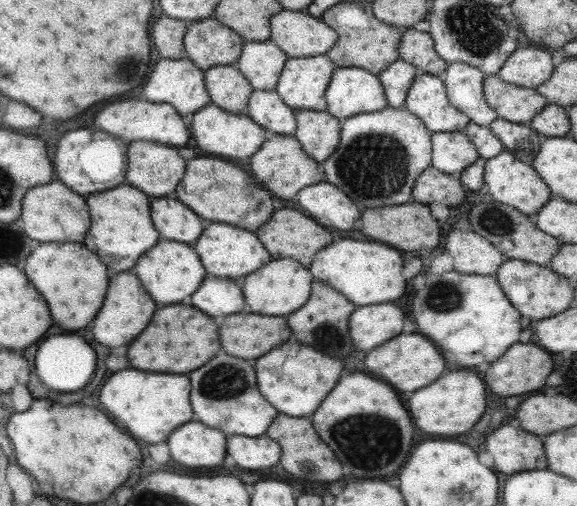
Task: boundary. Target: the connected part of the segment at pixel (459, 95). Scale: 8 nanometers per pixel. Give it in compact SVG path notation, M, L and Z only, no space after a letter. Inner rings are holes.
M461 62L448 64L441 74L449 103L457 109L457 111L464 113L469 118L469 121L481 127L488 127L488 125L498 117L495 110L491 109L489 105L487 105L487 102L485 102L482 92L484 76L481 70Z

